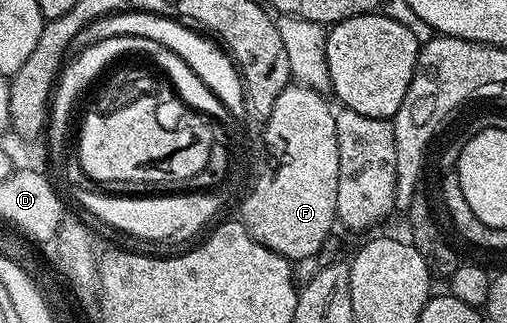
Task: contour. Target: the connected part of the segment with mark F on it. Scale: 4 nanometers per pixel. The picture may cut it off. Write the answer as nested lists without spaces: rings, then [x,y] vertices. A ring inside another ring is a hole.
[[[291,83],[286,86],[284,91],[280,91],[280,95],[276,95],[276,107],[272,107],[272,115],[264,122],[264,136],[266,139],[264,164],[266,167],[265,176],[262,176],[261,185],[258,190],[247,201],[241,198],[240,206],[246,210],[246,221],[250,225],[250,229],[257,234],[262,241],[265,241],[264,247],[268,247],[272,251],[276,251],[281,257],[287,257],[291,263],[299,263],[298,261],[306,261],[309,257],[314,257],[322,249],[322,244],[330,237],[330,232],[336,229],[336,191],[338,190],[338,172],[340,171],[340,155],[336,147],[336,113],[326,102],[327,98],[323,94],[318,93],[315,89],[309,89],[304,85]]]

